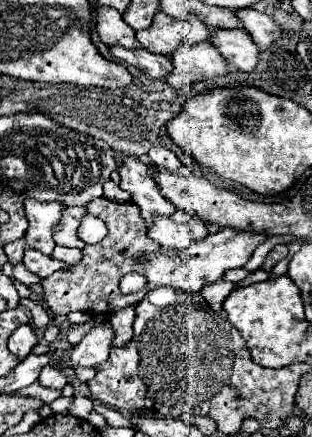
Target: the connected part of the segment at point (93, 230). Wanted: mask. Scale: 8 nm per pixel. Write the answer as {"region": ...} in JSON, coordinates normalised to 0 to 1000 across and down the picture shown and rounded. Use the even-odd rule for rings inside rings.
{"region":[[[301,494],[266,499],[253,522],[253,545],[279,558],[308,558],[324,551],[346,533],[343,519],[324,501]]]}

